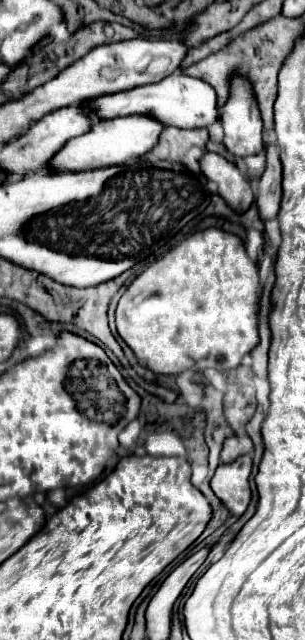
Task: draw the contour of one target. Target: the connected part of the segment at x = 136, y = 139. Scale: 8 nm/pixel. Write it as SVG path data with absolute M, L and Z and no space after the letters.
M119 116L119 118L111 118L111 120L99 120L93 124L93 130L75 138L73 142L69 142L51 160L53 160L53 166L57 166L57 172L101 168L101 166L109 166L109 164L113 166L117 162L125 162L133 154L141 156L141 154L149 152L155 146L161 130L163 130L161 124L153 122L153 118Z

